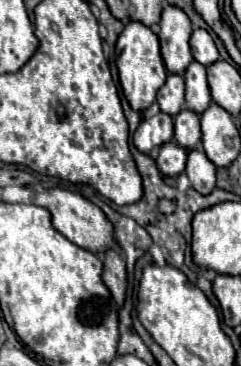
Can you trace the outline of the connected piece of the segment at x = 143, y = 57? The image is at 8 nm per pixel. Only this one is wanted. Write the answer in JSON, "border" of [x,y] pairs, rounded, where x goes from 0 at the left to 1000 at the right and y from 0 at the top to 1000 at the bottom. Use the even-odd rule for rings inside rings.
{"border":[[[539,55],[481,115],[481,180],[506,246],[556,301],[606,301],[639,273],[656,240],[680,230],[689,191],[680,164],[664,158],[664,109],[606,66],[573,55]]]}

